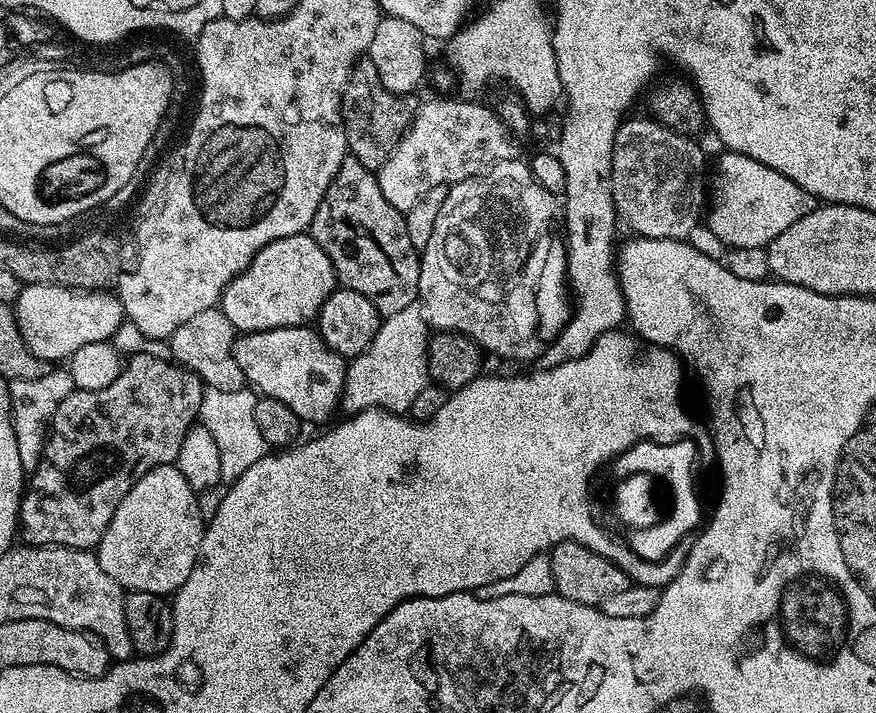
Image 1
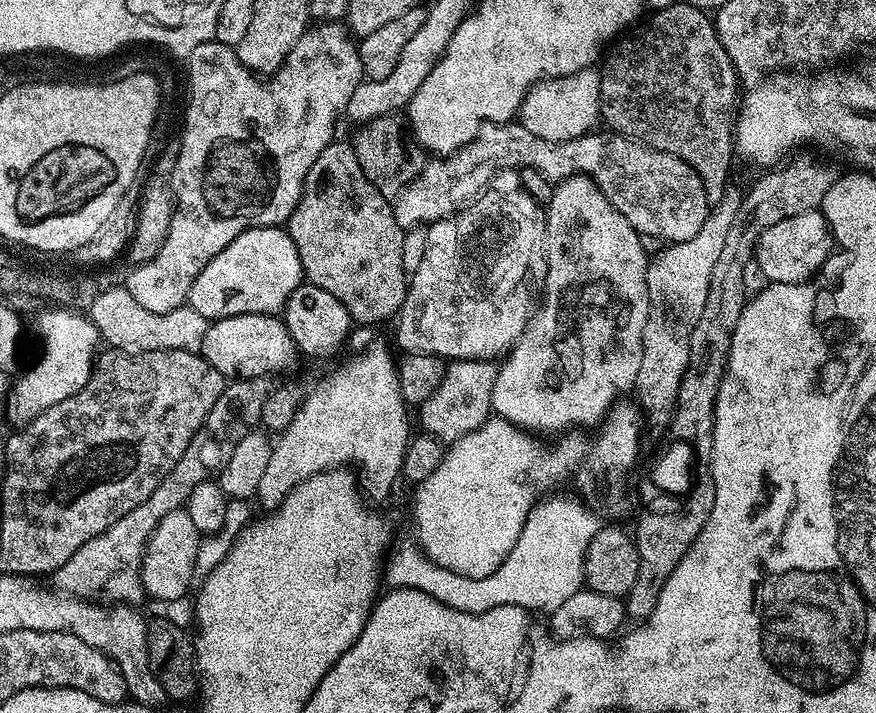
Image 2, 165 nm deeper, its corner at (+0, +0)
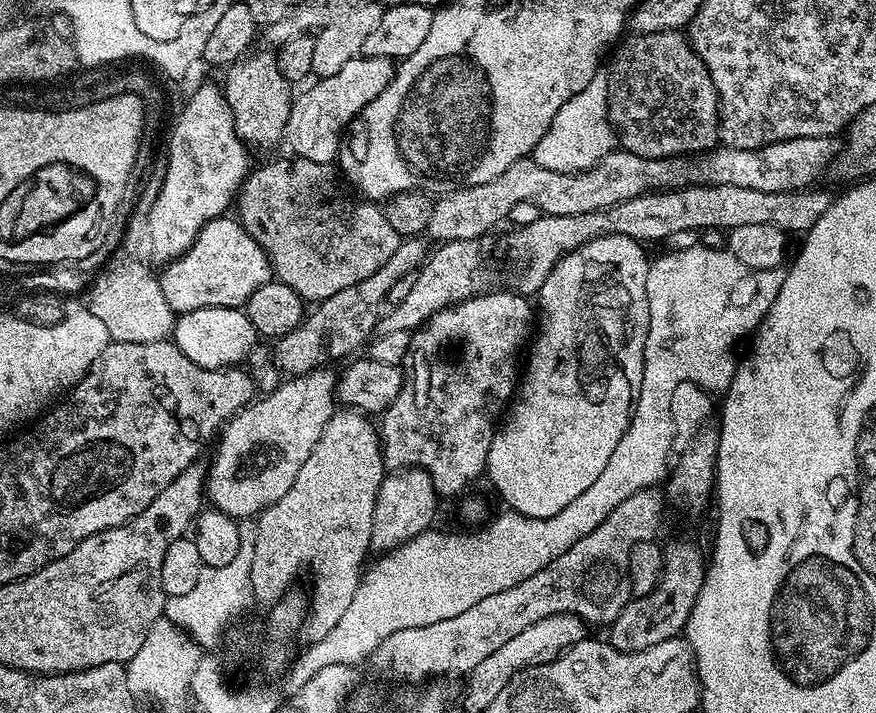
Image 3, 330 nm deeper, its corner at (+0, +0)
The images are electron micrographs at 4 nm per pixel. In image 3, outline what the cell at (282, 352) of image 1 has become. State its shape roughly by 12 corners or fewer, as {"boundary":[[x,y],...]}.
{"boundary":[[240,308],[181,312],[174,342],[203,368],[243,365],[258,341]]}

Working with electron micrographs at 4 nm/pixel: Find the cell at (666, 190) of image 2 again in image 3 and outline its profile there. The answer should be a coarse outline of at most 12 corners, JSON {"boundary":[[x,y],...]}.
{"boundary":[[836,136],[647,160],[613,150],[585,172],[525,158],[441,195],[436,242],[480,240],[519,204],[601,212],[693,185],[799,192]]}

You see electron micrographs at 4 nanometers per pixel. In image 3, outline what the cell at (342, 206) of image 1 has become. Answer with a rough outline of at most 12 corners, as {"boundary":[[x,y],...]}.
{"boundary":[[301,156],[249,171],[238,219],[275,279],[319,302],[402,237]]}

